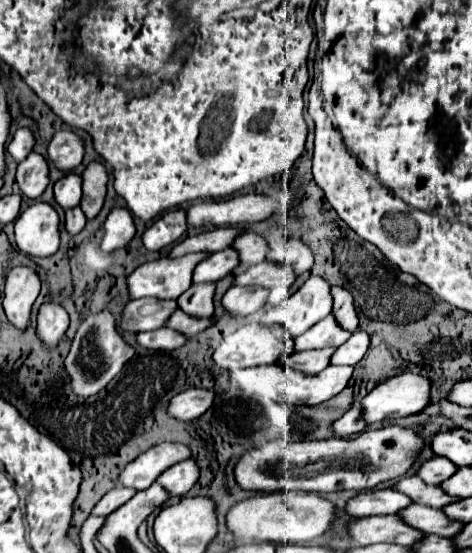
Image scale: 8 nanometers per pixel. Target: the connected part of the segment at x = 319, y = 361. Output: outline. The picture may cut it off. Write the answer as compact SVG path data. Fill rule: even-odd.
M320 348L320 350L304 350L304 352L294 352L286 356L282 362L298 368L304 374L318 374L330 364L330 356L336 348Z

